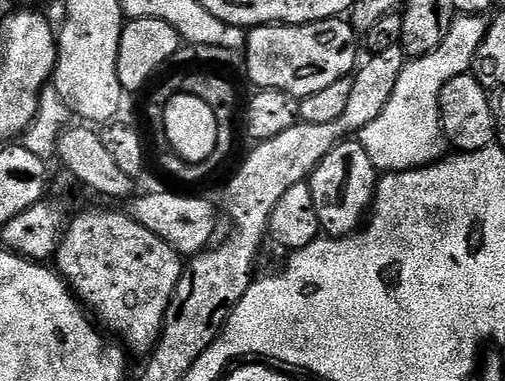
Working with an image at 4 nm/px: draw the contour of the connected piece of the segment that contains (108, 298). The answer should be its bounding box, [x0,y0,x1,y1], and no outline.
[56,208,184,354]

